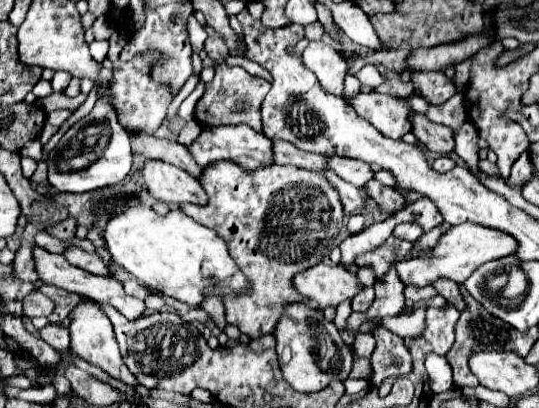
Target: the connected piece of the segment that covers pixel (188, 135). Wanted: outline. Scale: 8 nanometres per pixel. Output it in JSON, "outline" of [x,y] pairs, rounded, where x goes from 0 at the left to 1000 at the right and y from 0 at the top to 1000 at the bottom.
{"outline":[[[349,297],[349,301],[341,306],[341,316],[334,321],[334,331],[330,331],[330,341],[327,341],[327,346],[330,346],[334,355],[341,355],[341,360],[345,360],[345,355],[353,355],[356,346],[364,346],[364,341],[367,341],[371,321],[375,321],[375,316],[367,311],[367,301]]]}

